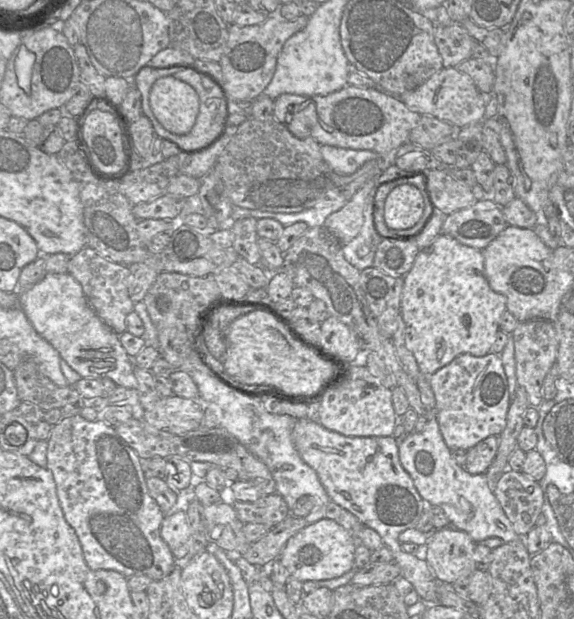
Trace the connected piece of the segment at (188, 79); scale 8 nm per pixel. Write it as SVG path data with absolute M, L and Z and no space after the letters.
M182 70L173 76L192 86L199 96L199 112L192 130L184 135L176 135L164 129L157 120L150 120L157 137L175 143L187 154L201 152L210 148L227 128L228 103L223 87L214 79L204 77L193 70Z

